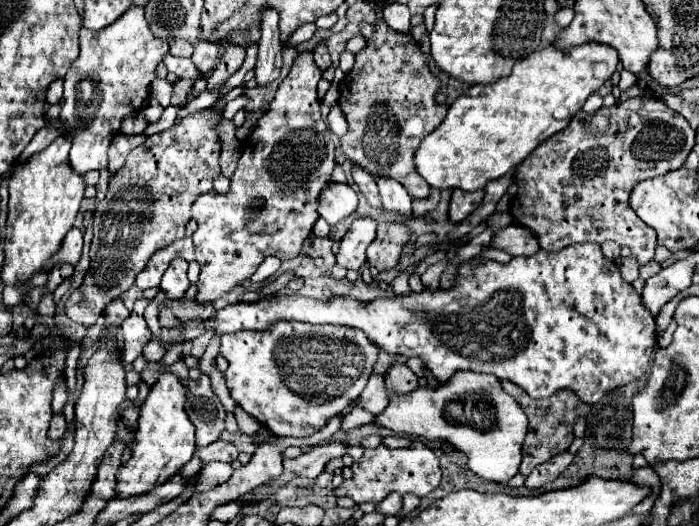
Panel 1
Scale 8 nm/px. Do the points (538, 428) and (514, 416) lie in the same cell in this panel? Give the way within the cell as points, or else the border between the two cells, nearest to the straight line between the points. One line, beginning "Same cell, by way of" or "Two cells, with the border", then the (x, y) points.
Two cells, with the border (505, 391), (505, 393), (512, 395), (519, 402), (519, 405), (522, 405), (523, 411), (525, 411), (528, 420), (530, 420), (528, 433), (522, 451)

